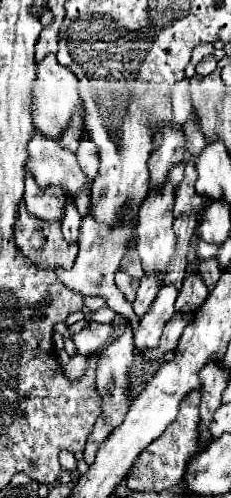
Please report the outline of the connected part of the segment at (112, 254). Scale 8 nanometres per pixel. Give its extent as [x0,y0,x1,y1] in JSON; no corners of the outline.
[57,209,138,328]

